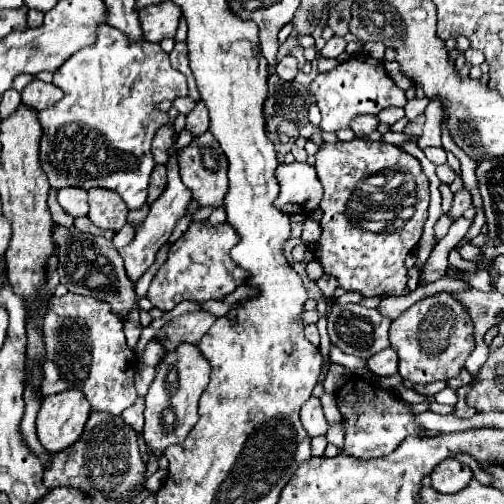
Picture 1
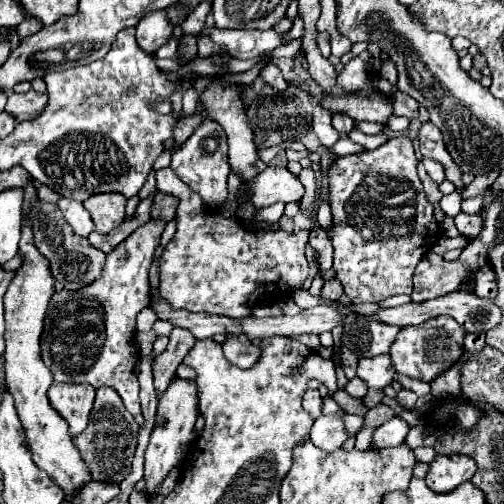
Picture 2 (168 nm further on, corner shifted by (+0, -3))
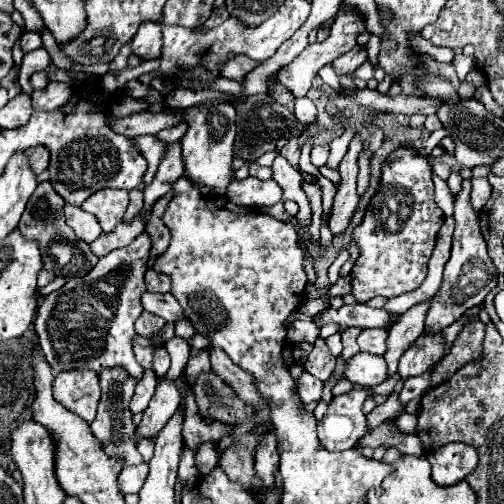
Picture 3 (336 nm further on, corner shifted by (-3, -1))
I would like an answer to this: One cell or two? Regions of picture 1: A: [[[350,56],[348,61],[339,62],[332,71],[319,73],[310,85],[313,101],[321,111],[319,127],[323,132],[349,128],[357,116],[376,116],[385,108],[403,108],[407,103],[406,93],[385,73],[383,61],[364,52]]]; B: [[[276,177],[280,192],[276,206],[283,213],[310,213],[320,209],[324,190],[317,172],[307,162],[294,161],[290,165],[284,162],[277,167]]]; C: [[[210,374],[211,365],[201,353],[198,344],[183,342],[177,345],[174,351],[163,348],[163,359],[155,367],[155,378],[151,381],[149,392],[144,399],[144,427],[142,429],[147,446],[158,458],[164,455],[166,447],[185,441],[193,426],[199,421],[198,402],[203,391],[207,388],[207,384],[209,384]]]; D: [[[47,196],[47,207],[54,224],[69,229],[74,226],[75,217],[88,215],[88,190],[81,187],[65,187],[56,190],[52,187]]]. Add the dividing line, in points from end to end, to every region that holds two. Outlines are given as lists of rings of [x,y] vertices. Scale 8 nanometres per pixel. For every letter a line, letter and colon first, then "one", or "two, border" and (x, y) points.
A: one
B: one
C: one
D: two, border (58, 190), (56, 195), (58, 204), (73, 218)

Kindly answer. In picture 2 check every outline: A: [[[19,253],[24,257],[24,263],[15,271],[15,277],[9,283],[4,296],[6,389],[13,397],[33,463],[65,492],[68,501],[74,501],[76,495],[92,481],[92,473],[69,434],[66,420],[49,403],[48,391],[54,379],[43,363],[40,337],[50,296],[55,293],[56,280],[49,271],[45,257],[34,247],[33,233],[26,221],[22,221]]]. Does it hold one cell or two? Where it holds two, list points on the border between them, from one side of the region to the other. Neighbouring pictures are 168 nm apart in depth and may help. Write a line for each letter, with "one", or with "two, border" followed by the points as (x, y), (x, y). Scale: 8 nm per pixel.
A: one

